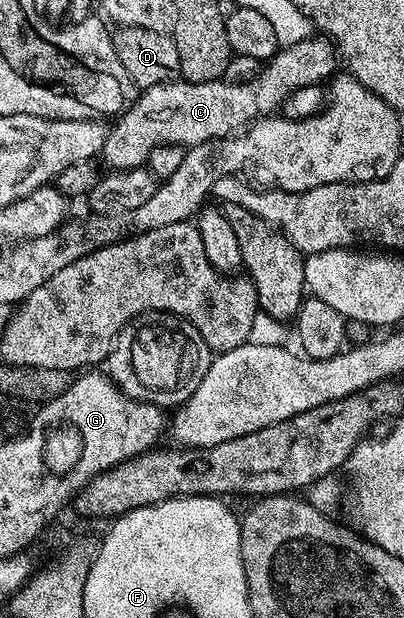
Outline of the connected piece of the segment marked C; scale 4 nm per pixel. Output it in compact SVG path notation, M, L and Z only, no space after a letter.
M313 34L294 46L280 48L261 67L258 78L250 82L232 84L223 78L190 82L177 78L150 86L137 95L125 112L120 113L113 123L117 124L108 128L102 160L112 170L142 168L147 165L150 150L163 144L191 146L207 140L225 139L265 116L279 113L286 98L290 98L298 86L324 84L337 71L336 64L338 53L335 43L323 34Z

